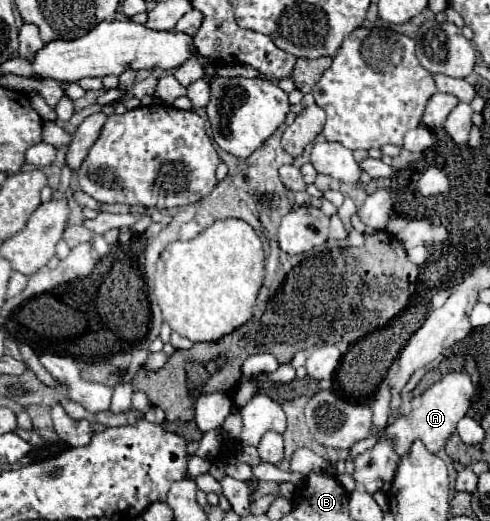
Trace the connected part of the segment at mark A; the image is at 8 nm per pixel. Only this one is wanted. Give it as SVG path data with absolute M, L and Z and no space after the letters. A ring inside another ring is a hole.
M450 372L450 374L446 374L440 382L436 382L432 388L428 388L420 396L416 408L408 416L400 416L392 426L386 426L384 430L368 436L366 440L362 440L358 444L354 444L350 448L349 453L354 458L358 454L366 452L368 448L372 448L380 438L392 438L394 440L394 446L396 446L396 452L400 456L404 456L408 452L408 448L410 448L410 444L412 444L414 438L420 438L430 452L438 452L440 448L444 448L446 440L454 434L456 422L468 412L472 394L474 394L474 386L470 382L470 376L468 374L462 374L462 372Z

